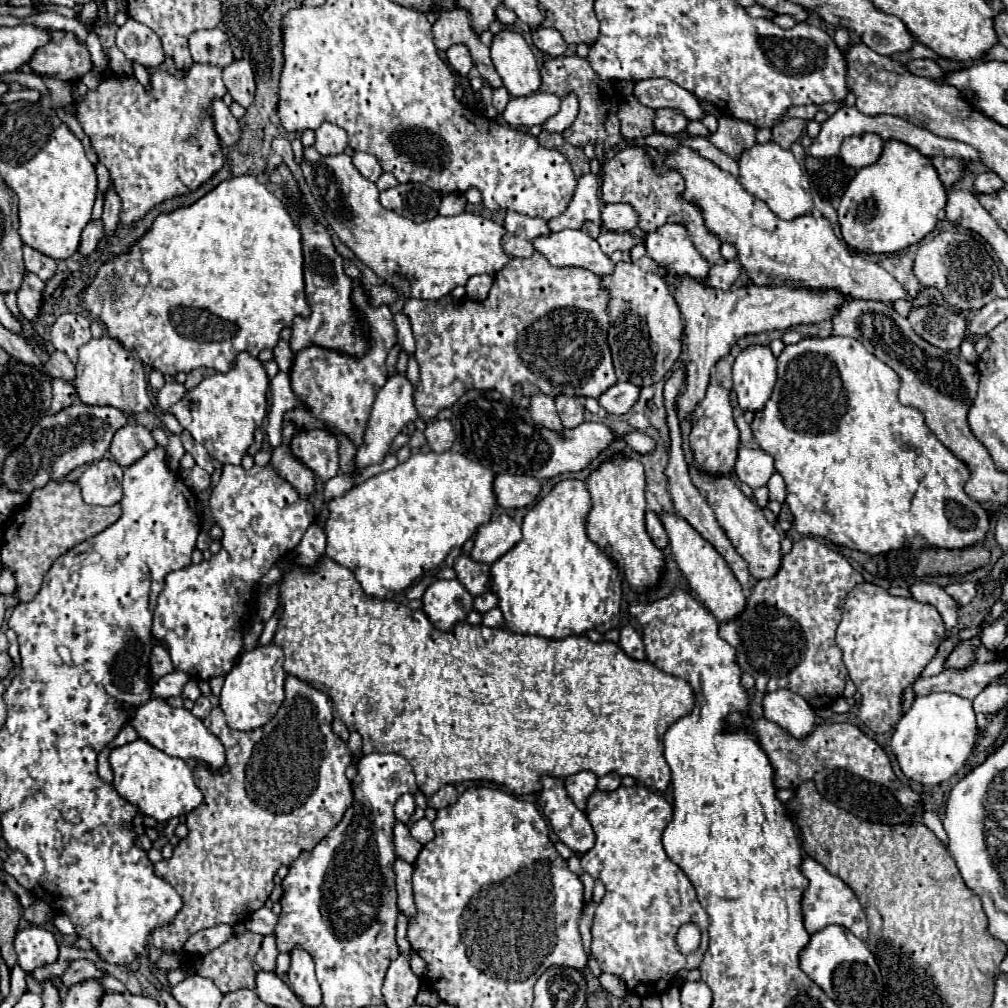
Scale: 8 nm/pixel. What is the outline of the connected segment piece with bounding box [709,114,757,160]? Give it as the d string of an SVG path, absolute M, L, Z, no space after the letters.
M721 116L719 118L719 130L709 136L709 140L727 156L733 160L741 158L741 154L755 144L755 126L749 126L747 122L741 122L733 116Z

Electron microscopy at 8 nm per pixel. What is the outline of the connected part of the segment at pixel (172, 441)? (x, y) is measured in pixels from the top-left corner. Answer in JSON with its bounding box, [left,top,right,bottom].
[167,434,185,472]

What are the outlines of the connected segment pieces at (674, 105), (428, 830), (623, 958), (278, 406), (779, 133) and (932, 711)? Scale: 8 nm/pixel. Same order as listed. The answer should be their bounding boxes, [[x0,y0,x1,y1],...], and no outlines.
[[633,78,705,122],[409,818,435,844],[581,784,709,994],[267,372,309,446],[771,118,807,148],[891,692,979,786]]

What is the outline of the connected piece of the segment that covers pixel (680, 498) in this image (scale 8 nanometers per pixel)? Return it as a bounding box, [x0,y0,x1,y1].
[663,368,753,594]

